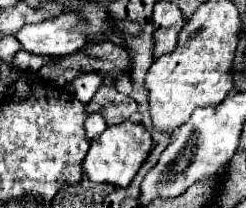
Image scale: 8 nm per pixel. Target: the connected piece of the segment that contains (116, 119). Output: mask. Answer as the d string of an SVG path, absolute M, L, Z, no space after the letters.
M101 85L91 101L95 103L89 103L87 113L103 111L107 125L117 125L127 119L135 119L137 103L129 95L121 95L113 85Z

